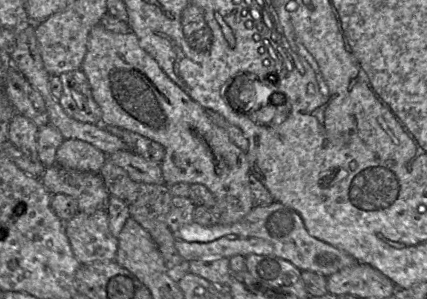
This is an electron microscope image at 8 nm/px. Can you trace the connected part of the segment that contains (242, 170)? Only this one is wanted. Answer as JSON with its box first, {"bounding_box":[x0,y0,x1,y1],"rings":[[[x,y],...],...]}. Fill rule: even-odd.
{"bounding_box":[80,23,255,225],"rings":[[[99,23],[95,25],[89,33],[87,52],[80,70],[87,77],[92,97],[100,108],[100,123],[103,126],[137,133],[164,147],[165,155],[160,162],[164,185],[184,182],[207,187],[219,206],[217,216],[221,225],[234,224],[252,210],[255,202],[248,185],[248,159],[246,153],[232,143],[228,134],[221,129],[226,120],[214,111],[205,110],[176,85],[141,48],[137,36],[132,31],[118,34],[106,30]]]}

